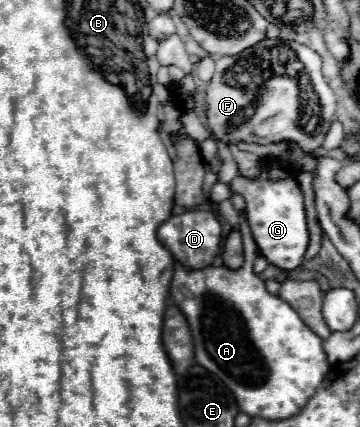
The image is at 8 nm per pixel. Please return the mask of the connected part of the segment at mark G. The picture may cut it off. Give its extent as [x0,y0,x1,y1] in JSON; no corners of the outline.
[230,160,308,270]

